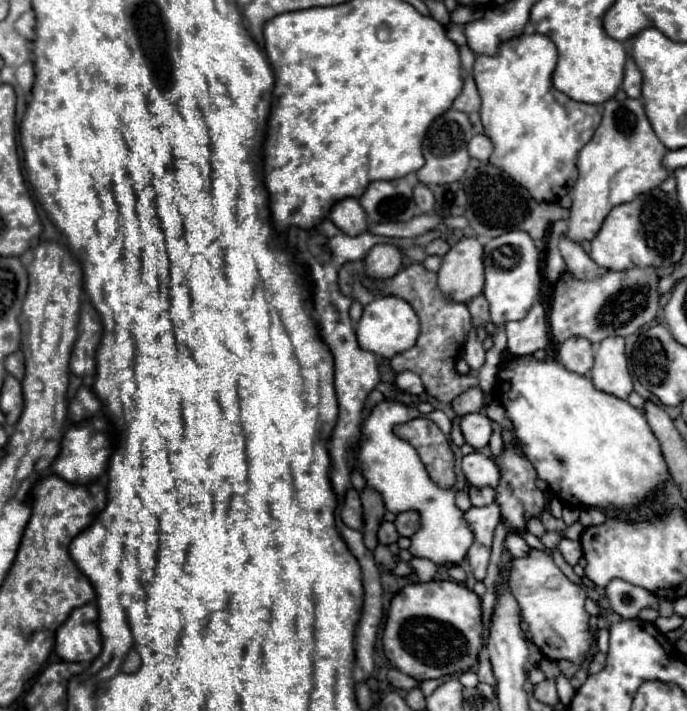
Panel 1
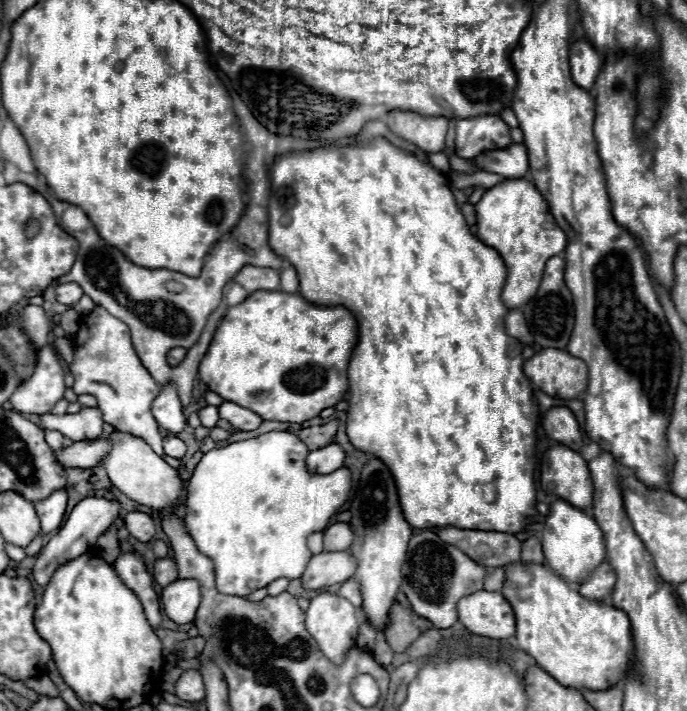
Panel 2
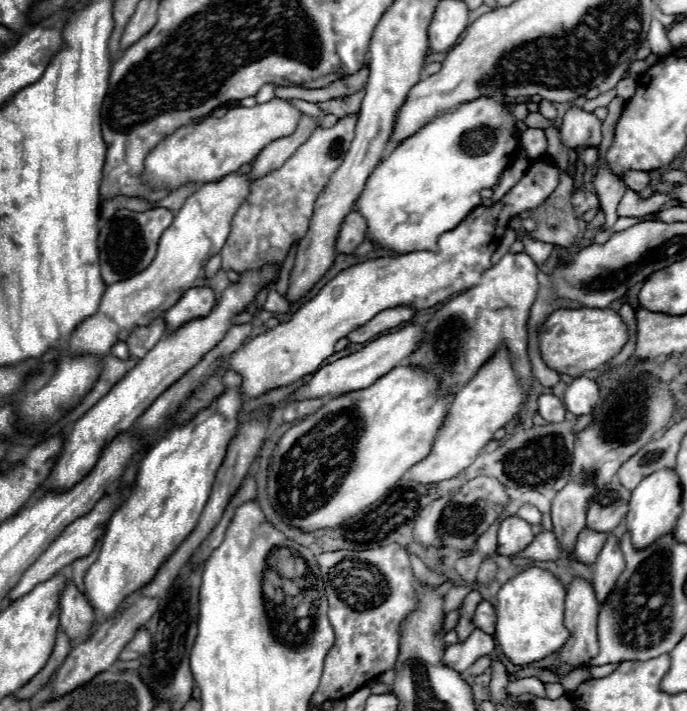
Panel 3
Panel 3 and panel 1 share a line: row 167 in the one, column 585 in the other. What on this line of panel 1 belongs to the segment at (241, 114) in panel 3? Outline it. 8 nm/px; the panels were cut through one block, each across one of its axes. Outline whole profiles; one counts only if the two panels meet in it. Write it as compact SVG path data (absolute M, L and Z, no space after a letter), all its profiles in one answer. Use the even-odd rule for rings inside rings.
M626 98L624 102L608 100L604 104L602 124L598 126L594 138L578 152L578 180L572 188L572 206L568 216L566 238L572 242L590 242L602 226L602 218L610 214L614 206L622 202L632 202L638 194L658 188L666 178L668 170L662 166L666 148L656 138L640 100Z

